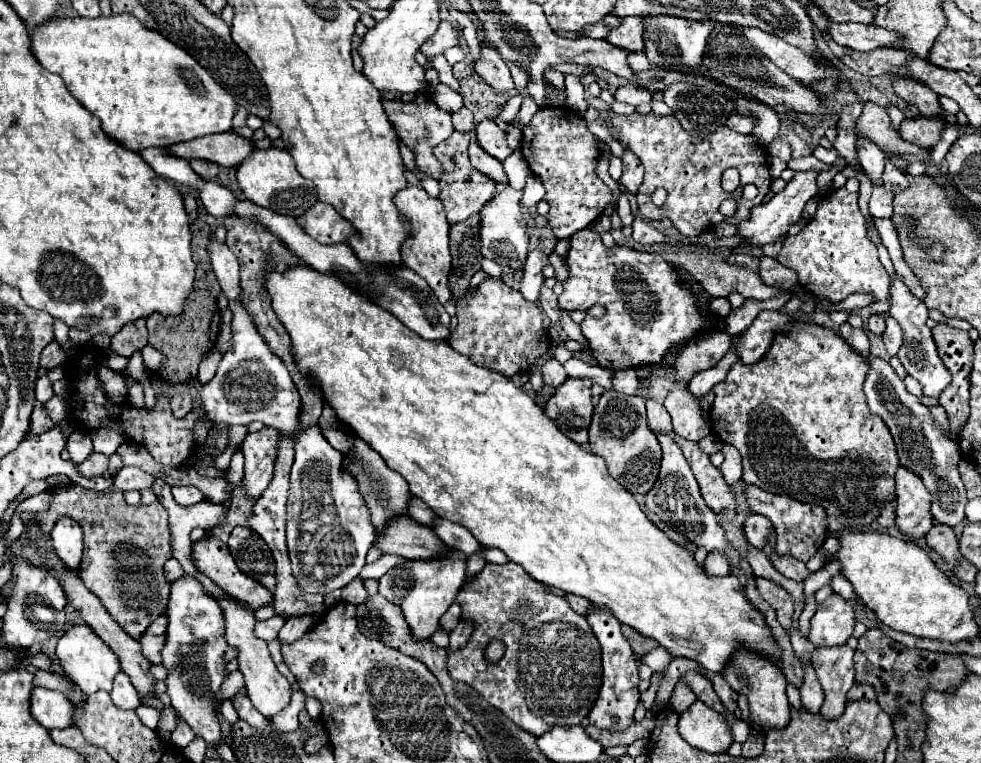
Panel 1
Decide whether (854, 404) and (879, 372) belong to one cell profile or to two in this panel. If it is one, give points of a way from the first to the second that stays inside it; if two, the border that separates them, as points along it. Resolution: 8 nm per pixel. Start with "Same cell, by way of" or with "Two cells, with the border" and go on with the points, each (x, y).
Two cells, with the border (868, 358), (869, 374), (864, 384), (865, 401), (867, 401), (872, 414), (880, 417), (890, 429), (899, 458), (899, 466)

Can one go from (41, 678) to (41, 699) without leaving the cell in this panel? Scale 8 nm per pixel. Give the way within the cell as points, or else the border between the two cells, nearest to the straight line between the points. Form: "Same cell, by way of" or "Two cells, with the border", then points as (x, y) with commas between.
Two cells, with the border (35, 687), (57, 690), (62, 694), (68, 695)

